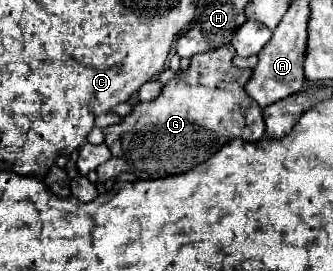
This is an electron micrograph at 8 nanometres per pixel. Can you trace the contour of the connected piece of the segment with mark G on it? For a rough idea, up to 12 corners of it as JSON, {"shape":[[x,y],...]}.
{"shape":[[233,46],[193,56],[159,98],[105,128],[129,172],[167,178],[233,138],[261,140]]}

